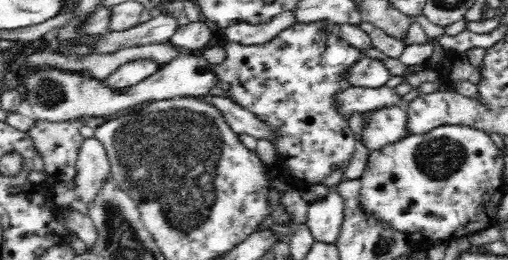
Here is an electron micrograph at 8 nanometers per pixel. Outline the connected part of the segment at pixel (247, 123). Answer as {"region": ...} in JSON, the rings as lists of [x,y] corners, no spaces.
{"region":[[[210,93],[205,96],[193,96],[206,104],[209,104],[213,109],[225,118],[225,123],[233,129],[238,135],[249,134],[255,139],[271,140],[273,131],[269,129],[267,123],[261,123],[253,112],[249,112],[242,108],[237,102],[229,99],[229,97],[214,96]]]}

